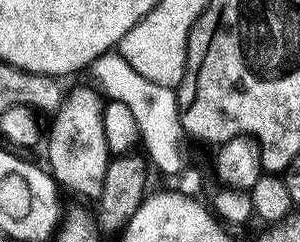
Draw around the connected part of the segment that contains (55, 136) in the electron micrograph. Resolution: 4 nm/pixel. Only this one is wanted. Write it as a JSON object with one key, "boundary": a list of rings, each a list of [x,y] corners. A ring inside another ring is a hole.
{"boundary":[[[96,86],[77,87],[64,96],[63,102],[52,116],[53,128],[49,131],[48,170],[62,188],[77,195],[96,197],[103,189],[103,177],[110,161],[107,133],[103,129],[105,104],[102,92]]]}

